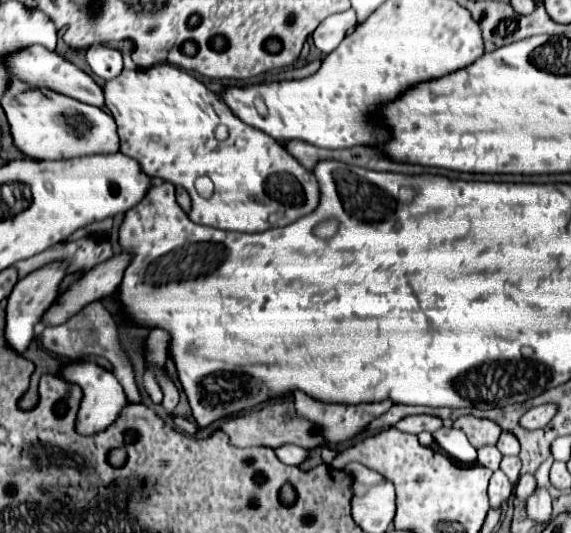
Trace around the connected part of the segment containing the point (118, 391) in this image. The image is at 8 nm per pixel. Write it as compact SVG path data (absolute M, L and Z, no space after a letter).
M91 362L71 364L63 370L63 376L83 388L83 404L81 404L79 416L77 416L77 426L79 426L81 434L89 436L89 434L97 434L99 430L105 430L119 416L119 408L123 408L123 404L127 404L125 392L121 388L121 384L117 384L117 378L97 364L91 364Z

